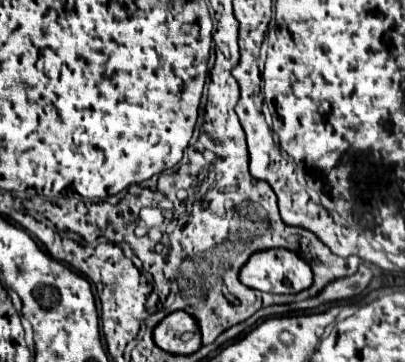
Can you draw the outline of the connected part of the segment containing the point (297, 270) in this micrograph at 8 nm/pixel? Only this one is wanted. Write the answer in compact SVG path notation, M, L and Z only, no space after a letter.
M271 248L251 254L251 258L239 270L239 282L247 288L269 294L297 294L313 284L313 272L311 266L299 254L285 248Z

